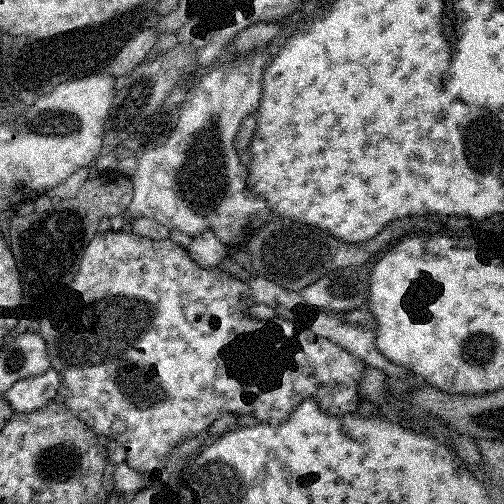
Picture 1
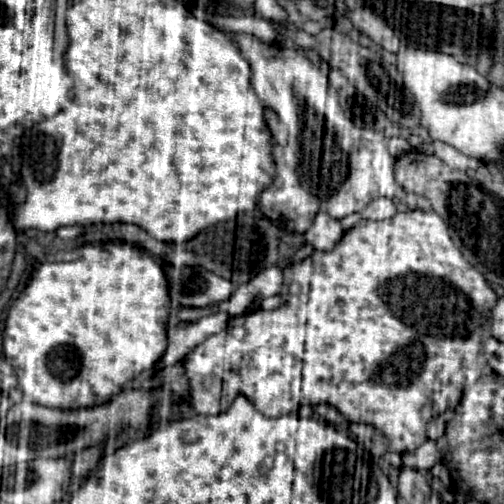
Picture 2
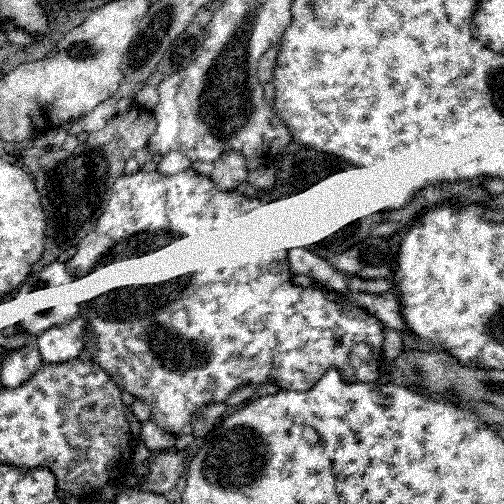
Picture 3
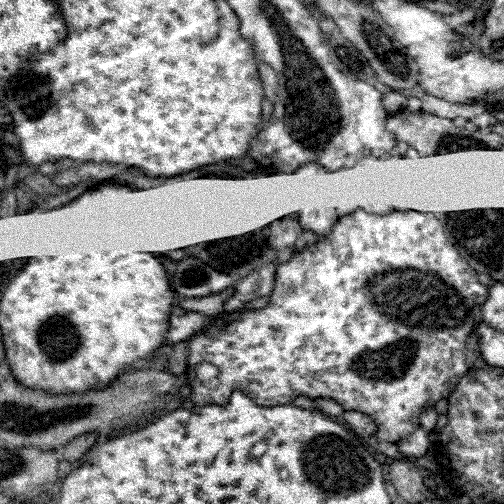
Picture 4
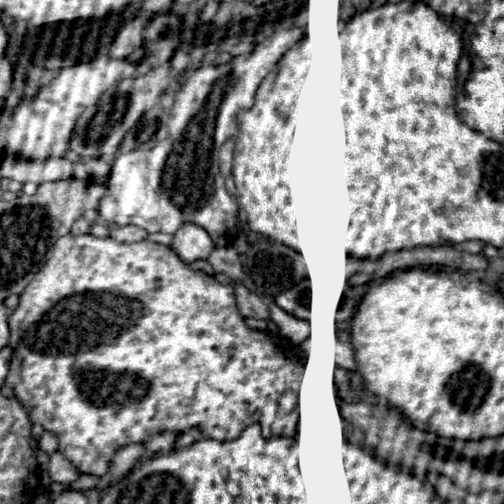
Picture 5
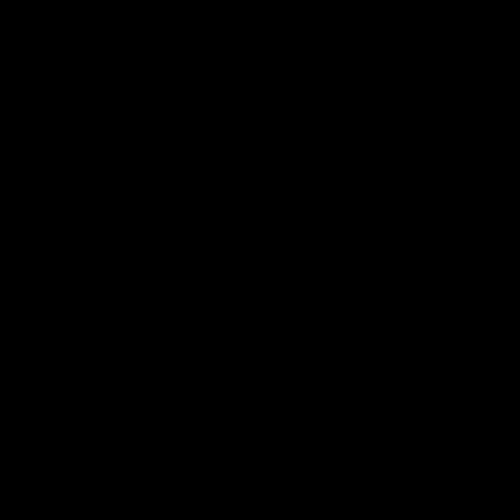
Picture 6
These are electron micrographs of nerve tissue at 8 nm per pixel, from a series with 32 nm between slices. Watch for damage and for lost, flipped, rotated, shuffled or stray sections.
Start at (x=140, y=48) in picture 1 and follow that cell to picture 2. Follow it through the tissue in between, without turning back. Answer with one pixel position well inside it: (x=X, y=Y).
(x=370, y=24)

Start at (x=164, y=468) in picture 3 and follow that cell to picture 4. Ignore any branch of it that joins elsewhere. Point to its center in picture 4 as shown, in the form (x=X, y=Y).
(x=409, y=486)

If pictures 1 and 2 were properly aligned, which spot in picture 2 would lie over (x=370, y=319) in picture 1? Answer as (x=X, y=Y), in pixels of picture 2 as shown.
(x=169, y=321)

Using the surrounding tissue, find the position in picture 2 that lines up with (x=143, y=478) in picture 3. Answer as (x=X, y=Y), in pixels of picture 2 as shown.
(x=437, y=496)

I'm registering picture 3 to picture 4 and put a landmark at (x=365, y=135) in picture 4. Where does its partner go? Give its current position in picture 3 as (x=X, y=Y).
(x=175, y=132)

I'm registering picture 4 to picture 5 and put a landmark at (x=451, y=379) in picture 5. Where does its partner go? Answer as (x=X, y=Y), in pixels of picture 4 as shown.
(x=77, y=332)

